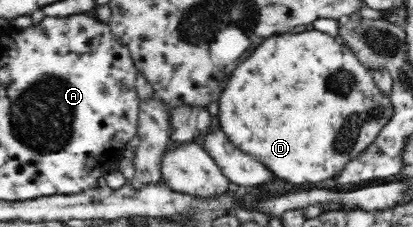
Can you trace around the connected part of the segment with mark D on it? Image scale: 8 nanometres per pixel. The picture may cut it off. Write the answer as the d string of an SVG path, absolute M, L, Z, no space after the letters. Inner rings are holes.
M316 30L294 35L280 34L263 41L263 45L257 47L245 63L229 74L229 81L218 102L219 128L227 137L241 151L267 165L276 177L297 185L337 179L353 159L367 151L379 131L395 115L390 94L383 94L373 80L372 70L361 63L347 45ZM345 121L347 139L335 139Z

